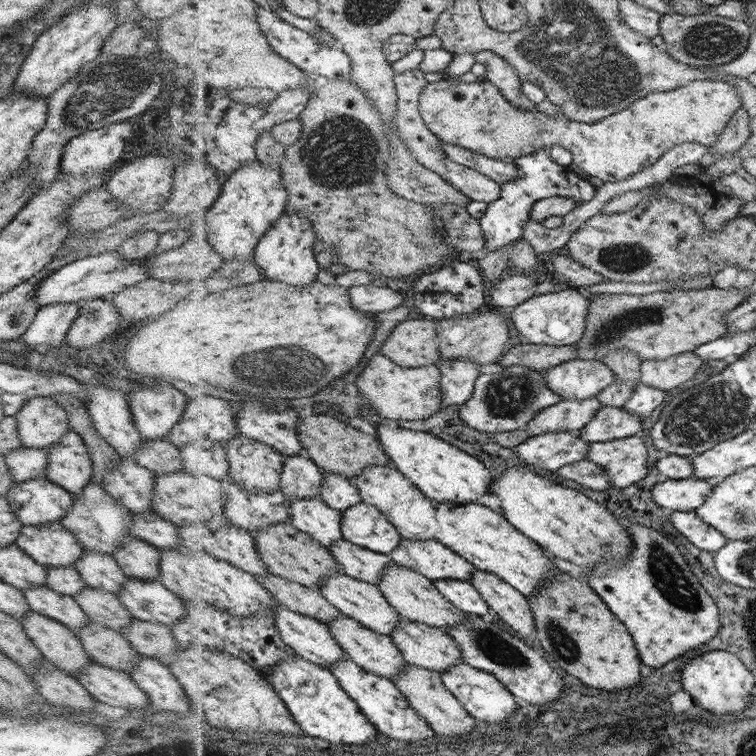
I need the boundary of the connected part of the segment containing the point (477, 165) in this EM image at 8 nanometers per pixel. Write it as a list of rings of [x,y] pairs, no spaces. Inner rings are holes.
[[[442,141],[442,150],[445,156],[458,165],[476,170],[487,178],[494,180],[498,185],[514,182],[520,178],[518,167],[512,160],[493,159],[472,150]]]

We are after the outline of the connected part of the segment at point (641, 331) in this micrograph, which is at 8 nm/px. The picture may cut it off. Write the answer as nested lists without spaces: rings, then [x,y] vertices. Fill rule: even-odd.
[[[713,285],[706,287],[705,289],[675,289],[674,291],[659,291],[652,294],[602,294],[602,295],[594,295],[592,298],[589,298],[591,303],[589,304],[589,318],[586,319],[585,322],[585,334],[581,336],[580,339],[575,343],[575,348],[577,348],[577,358],[580,360],[604,360],[605,356],[609,356],[613,350],[617,350],[617,348],[625,348],[626,350],[631,350],[638,358],[644,360],[654,360],[654,359],[662,359],[682,354],[684,352],[693,351],[695,348],[698,348],[710,341],[716,340],[717,338],[722,337],[726,334],[727,324],[725,324],[726,315],[729,312],[734,310],[742,301],[746,300],[750,294],[748,294],[745,290],[740,290],[739,288],[731,288],[730,290],[725,290],[725,288],[716,288]]]

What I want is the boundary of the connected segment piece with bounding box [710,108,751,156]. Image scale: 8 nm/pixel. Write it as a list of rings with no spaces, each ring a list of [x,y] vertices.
[[[740,108],[726,125],[718,142],[710,148],[710,153],[717,155],[732,154],[741,149],[751,136],[751,120],[744,108]]]

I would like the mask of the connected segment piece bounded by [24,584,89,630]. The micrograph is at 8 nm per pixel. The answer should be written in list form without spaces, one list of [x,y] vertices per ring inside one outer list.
[[[46,584],[24,590],[24,594],[31,610],[57,620],[71,630],[82,628],[89,622],[88,615],[80,608],[73,596],[58,594]]]

